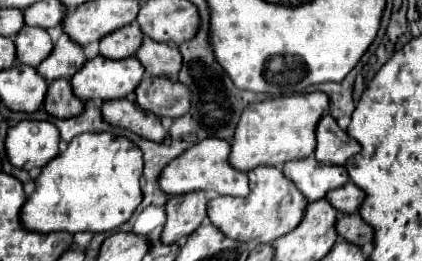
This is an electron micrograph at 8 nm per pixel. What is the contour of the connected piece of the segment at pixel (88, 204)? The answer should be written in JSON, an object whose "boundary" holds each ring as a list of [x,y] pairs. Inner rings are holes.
{"boundary":[[[81,133],[41,169],[41,175],[35,179],[35,193],[23,205],[21,223],[27,231],[37,233],[113,231],[127,223],[141,203],[141,173],[141,151],[129,139],[111,133]]]}

